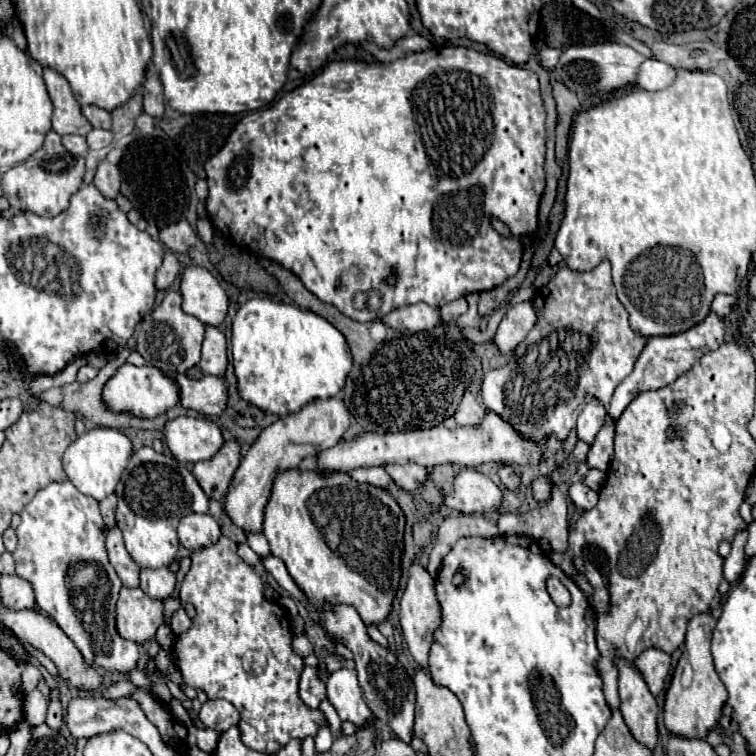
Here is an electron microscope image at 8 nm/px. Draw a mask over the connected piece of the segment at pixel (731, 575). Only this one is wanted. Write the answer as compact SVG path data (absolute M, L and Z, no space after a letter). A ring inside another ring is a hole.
M748 528L736 532L736 538L732 542L732 552L724 560L724 578L734 586L740 580L740 574L744 570L744 546L748 540Z

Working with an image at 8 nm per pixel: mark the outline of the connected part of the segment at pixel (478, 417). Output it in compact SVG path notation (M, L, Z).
M466 390L454 418L456 418L458 426L478 426L484 420L484 414L486 414L486 410L480 408L474 394L470 390Z

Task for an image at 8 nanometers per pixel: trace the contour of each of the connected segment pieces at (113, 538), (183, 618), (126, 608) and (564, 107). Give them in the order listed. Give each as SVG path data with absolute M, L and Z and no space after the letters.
M114 526L114 528L108 530L106 548L108 548L110 562L112 562L112 566L116 568L122 584L124 584L124 586L138 586L138 584L140 584L140 580L138 580L140 568L136 566L136 562L134 562L132 556L128 554L128 550L126 550L126 546L124 546L124 540L122 540L122 532L120 532L118 526Z
M180 608L174 616L172 616L172 632L174 634L182 634L182 632L186 632L188 628L190 628L190 618L188 618L188 614L184 612L184 608Z
M122 588L116 602L116 630L124 640L144 644L154 638L162 618L162 602L148 598L140 588Z
M562 82L552 86L552 94L558 110L558 126L556 126L556 160L562 164L568 154L568 136L572 128L572 116L580 110L580 102L576 94L572 94Z

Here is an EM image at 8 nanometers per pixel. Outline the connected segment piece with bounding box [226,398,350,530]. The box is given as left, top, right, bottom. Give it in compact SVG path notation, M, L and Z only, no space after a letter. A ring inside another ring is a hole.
M338 398L312 400L302 410L266 426L256 438L256 442L250 446L248 454L242 458L234 474L234 480L228 488L226 512L232 518L232 522L242 530L260 530L264 522L264 508L268 504L276 474L298 468L298 464L304 458L334 446L348 430L348 426L350 426L350 412L344 406L344 402Z

